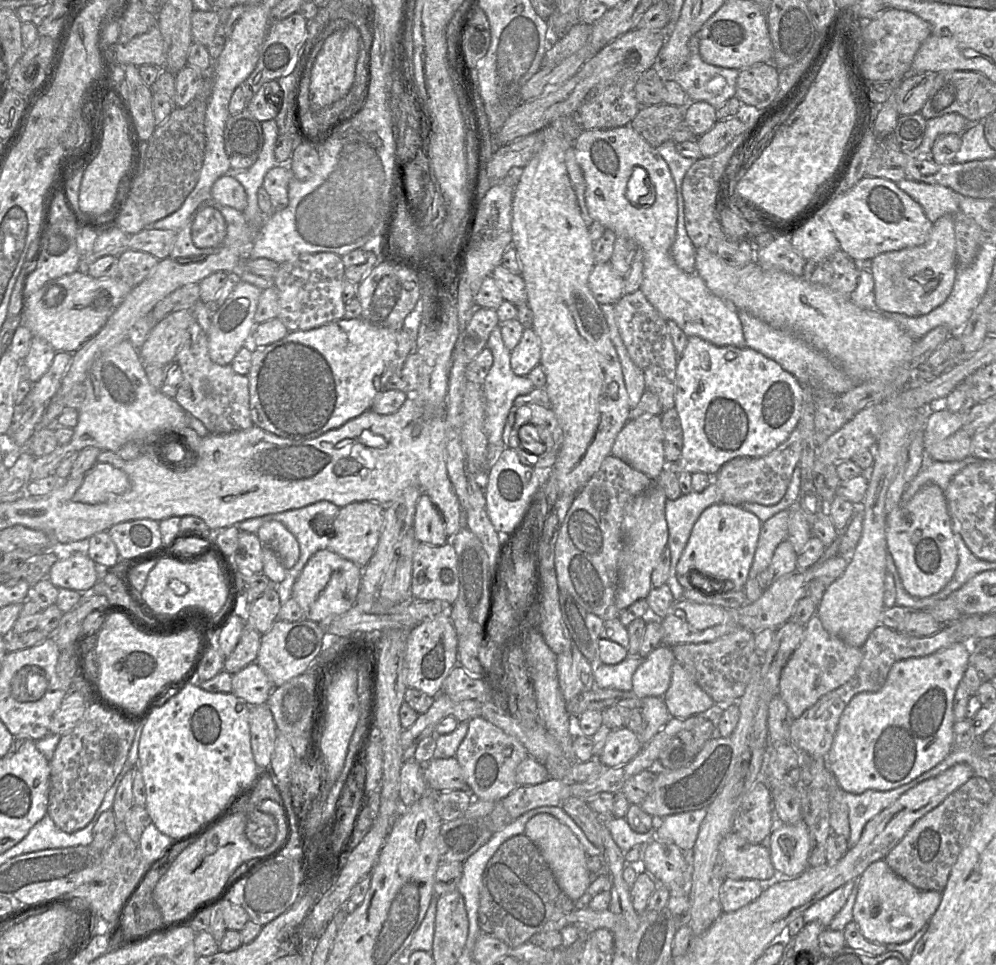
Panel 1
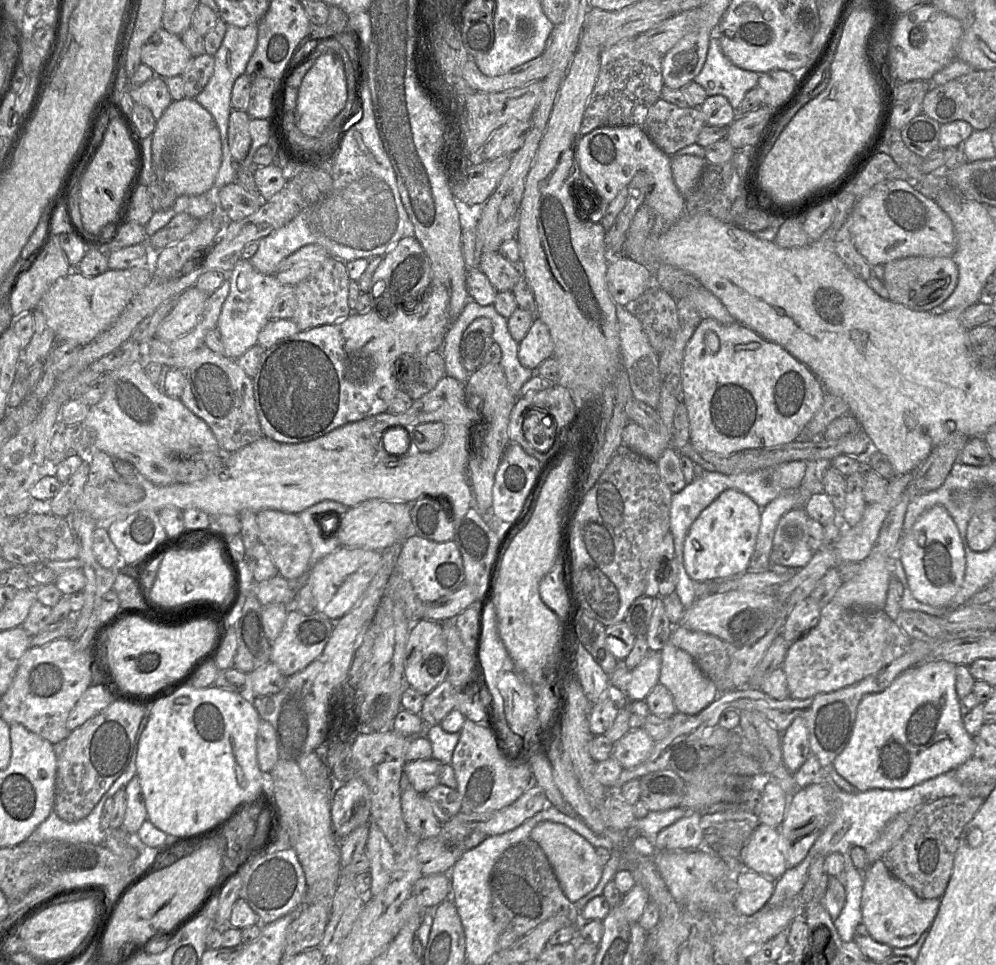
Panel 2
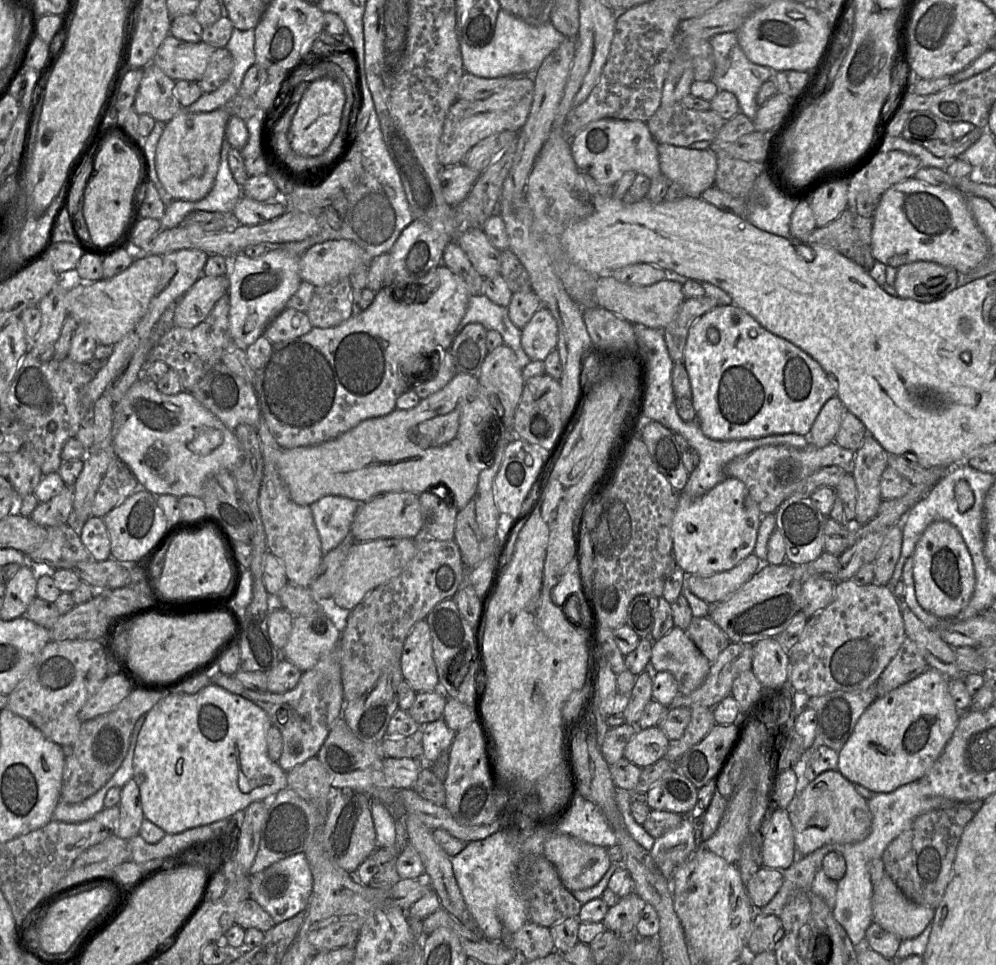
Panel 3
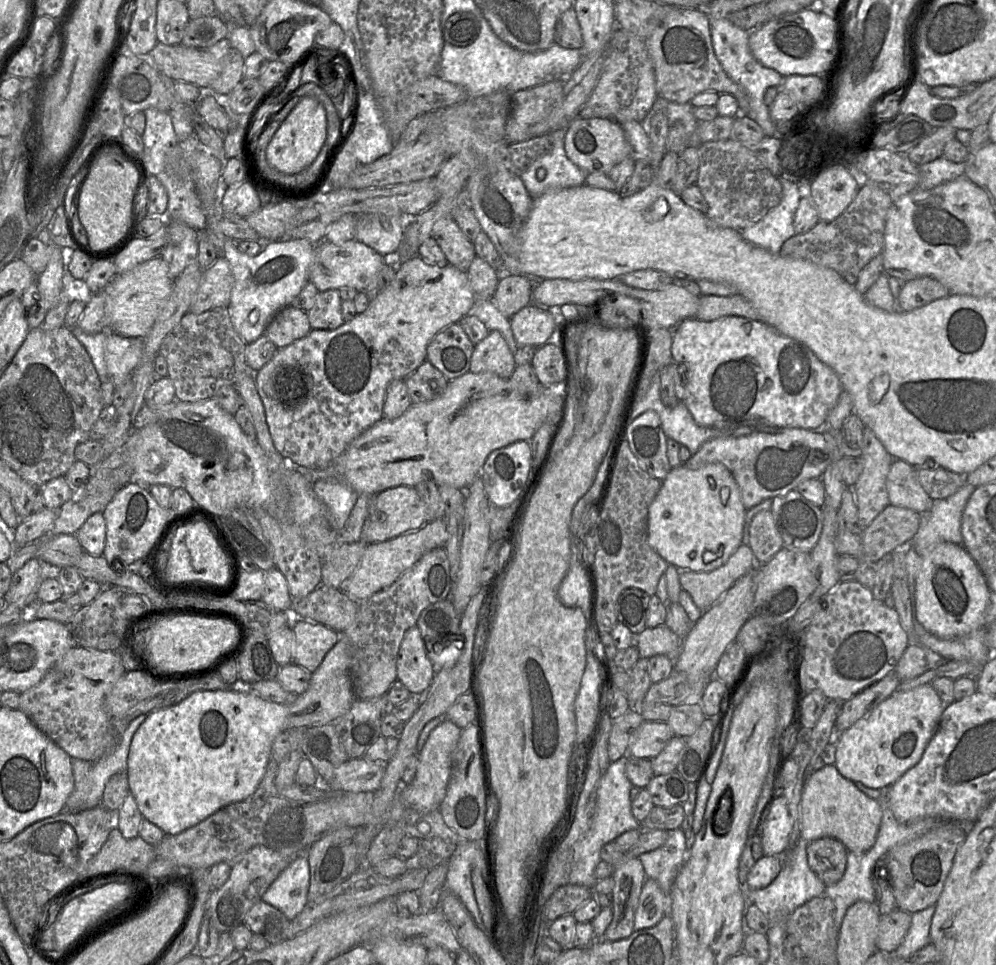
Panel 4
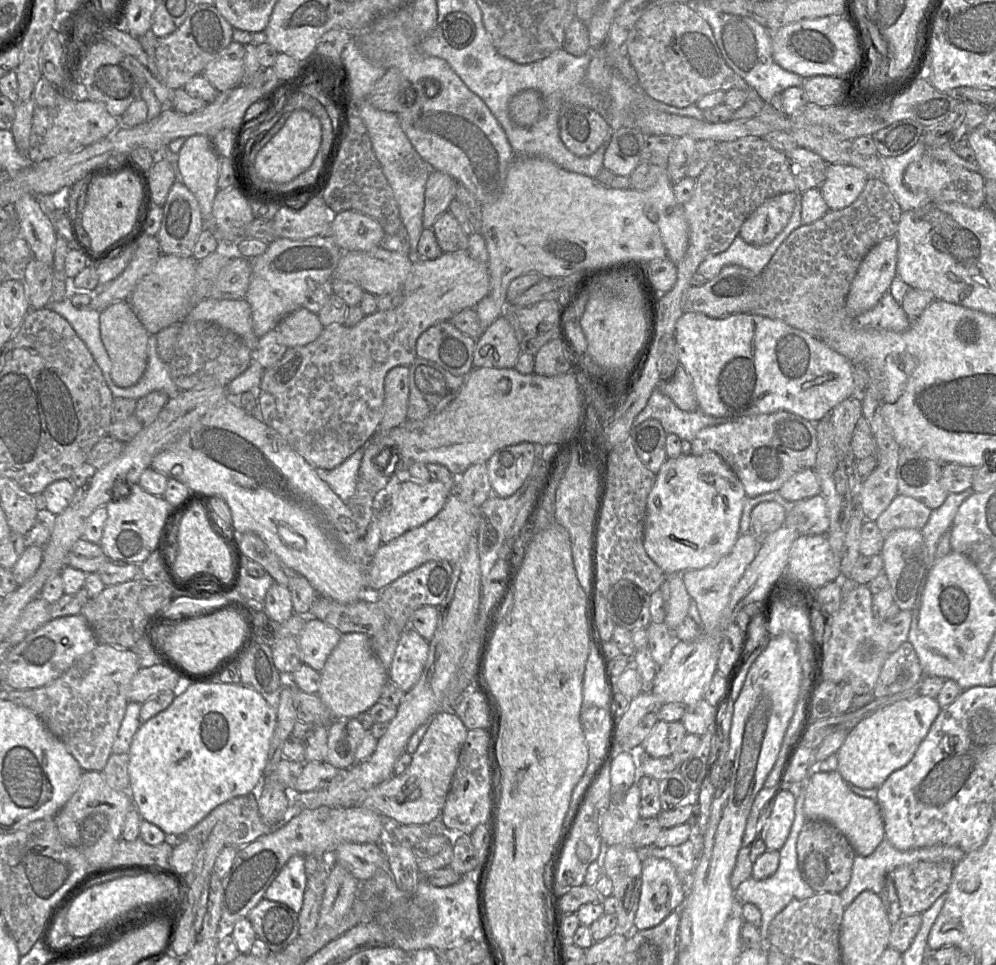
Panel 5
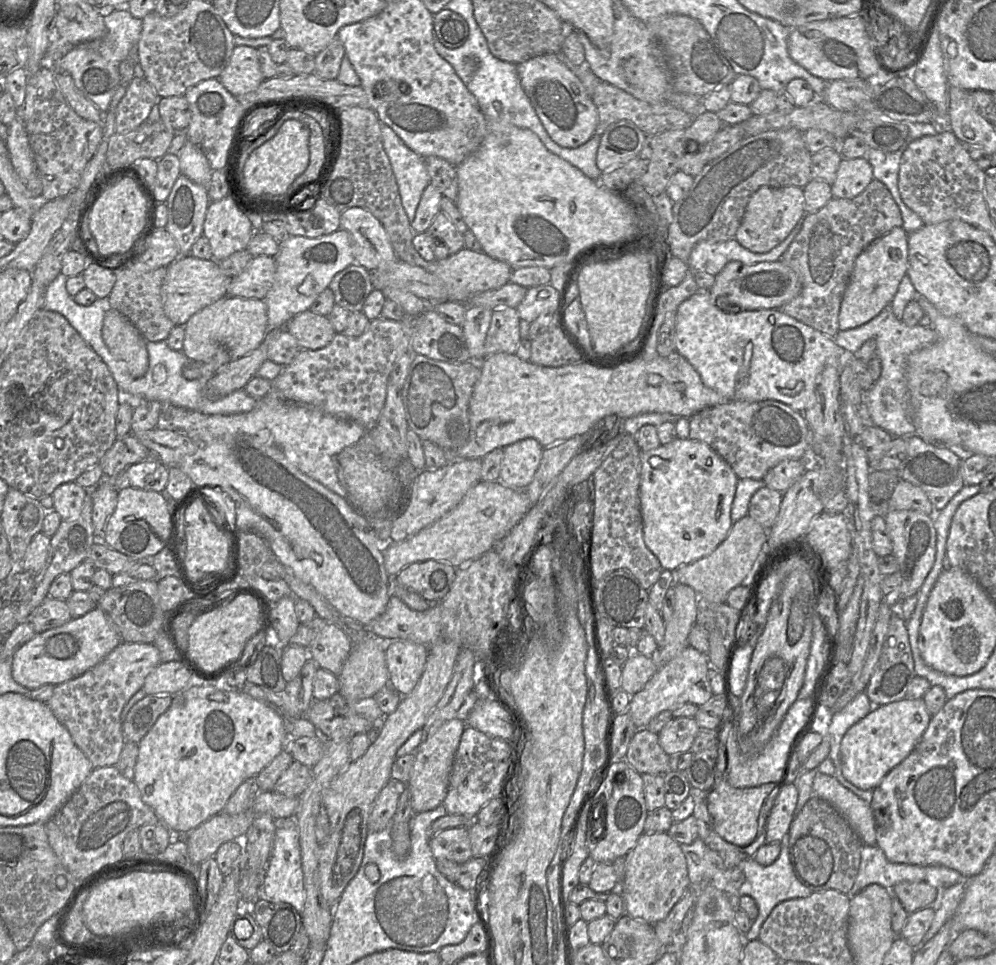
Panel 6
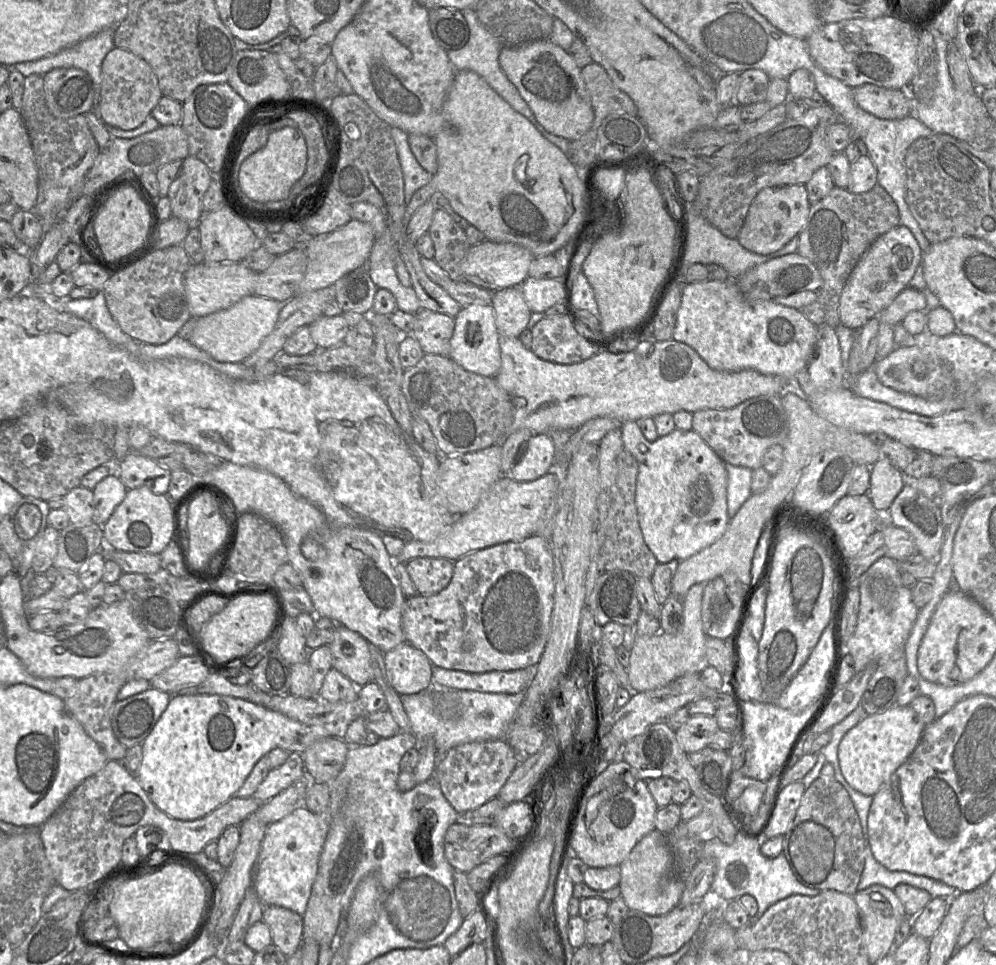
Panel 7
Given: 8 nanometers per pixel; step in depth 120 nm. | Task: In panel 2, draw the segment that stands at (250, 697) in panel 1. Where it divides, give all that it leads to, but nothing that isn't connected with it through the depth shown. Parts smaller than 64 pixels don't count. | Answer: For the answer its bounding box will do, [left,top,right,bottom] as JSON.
[239,662,287,705]

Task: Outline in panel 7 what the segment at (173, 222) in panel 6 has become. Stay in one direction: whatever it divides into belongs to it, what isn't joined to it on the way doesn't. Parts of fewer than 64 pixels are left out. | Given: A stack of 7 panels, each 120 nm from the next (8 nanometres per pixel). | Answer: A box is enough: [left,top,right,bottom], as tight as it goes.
[168,156,212,226]

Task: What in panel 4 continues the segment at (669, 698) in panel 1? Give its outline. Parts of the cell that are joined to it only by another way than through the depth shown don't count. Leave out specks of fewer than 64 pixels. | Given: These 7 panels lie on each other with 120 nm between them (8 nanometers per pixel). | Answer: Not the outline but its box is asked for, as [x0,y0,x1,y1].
[634,625,682,662]

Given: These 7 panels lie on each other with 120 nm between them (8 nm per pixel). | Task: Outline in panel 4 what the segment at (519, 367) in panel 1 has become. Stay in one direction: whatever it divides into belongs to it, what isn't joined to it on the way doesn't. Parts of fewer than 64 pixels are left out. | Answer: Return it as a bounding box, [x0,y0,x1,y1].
[510,303,556,348]

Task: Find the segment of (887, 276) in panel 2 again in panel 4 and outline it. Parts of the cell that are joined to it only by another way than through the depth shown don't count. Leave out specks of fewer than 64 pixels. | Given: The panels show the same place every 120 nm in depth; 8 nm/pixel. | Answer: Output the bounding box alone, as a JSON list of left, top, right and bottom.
[897,276,949,312]

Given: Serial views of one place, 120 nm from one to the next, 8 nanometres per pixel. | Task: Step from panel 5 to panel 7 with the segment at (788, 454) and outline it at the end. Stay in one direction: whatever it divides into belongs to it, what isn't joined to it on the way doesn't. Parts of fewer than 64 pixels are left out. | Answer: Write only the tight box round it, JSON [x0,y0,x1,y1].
[692,395,788,470]

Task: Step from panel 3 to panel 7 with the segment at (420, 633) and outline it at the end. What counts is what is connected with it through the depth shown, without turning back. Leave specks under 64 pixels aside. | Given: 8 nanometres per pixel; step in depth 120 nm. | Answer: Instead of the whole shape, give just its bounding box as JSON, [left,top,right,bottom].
[383,643,433,695]

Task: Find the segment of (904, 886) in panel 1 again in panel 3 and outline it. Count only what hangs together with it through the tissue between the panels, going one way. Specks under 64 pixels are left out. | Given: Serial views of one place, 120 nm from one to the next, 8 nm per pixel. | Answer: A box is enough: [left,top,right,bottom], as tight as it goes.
[872,872,935,940]

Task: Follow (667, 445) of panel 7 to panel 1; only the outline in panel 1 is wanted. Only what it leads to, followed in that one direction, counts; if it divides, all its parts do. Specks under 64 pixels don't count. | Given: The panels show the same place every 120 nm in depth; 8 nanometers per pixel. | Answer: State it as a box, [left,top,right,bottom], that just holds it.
[676,502,763,593]

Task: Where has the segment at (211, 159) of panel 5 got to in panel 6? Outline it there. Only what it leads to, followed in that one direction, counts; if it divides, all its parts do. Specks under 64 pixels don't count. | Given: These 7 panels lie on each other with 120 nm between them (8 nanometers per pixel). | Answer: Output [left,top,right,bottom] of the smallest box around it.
[177,140,213,187]

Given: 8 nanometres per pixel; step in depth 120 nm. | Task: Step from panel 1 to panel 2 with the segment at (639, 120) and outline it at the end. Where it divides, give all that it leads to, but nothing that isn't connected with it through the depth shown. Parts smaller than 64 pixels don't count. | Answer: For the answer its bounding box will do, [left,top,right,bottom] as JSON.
[641,99,706,155]

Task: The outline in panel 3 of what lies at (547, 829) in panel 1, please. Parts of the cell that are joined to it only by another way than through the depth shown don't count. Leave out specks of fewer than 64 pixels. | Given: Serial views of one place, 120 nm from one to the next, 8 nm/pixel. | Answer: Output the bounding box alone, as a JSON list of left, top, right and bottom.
[544,833,611,892]

